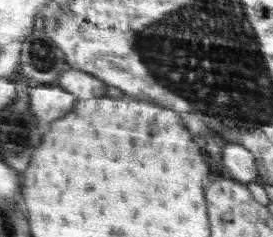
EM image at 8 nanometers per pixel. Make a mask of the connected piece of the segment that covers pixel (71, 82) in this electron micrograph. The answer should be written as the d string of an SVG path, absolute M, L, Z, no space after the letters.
M71 68L67 72L61 74L59 86L69 92L69 94L76 96L78 99L99 98L107 95L107 84L101 79L89 74L89 72L79 72L79 69Z

